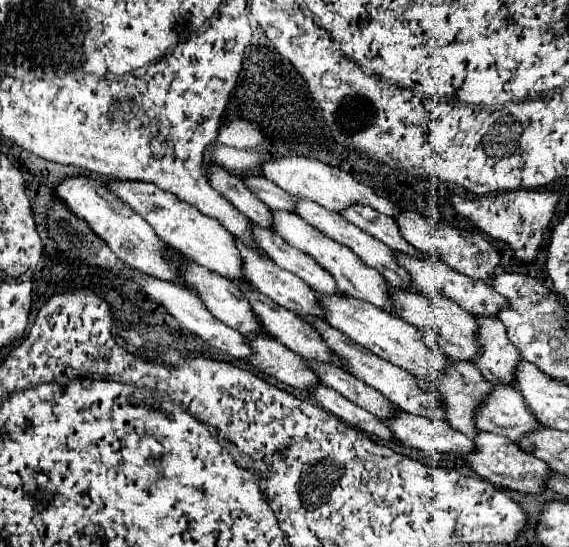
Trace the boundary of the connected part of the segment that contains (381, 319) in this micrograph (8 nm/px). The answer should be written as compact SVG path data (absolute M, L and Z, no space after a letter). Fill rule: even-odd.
M328 295L328 297L320 297L326 309L326 321L336 327L338 331L342 331L344 335L348 335L354 343L370 349L372 353L376 353L378 357L406 369L410 375L424 379L424 381L434 381L440 375L444 375L444 371L450 367L450 359L444 355L442 347L428 347L422 341L422 335L416 327L408 325L406 321L402 321L396 315L390 315L378 307L374 307L372 303L354 299L354 297L340 297L338 295Z

